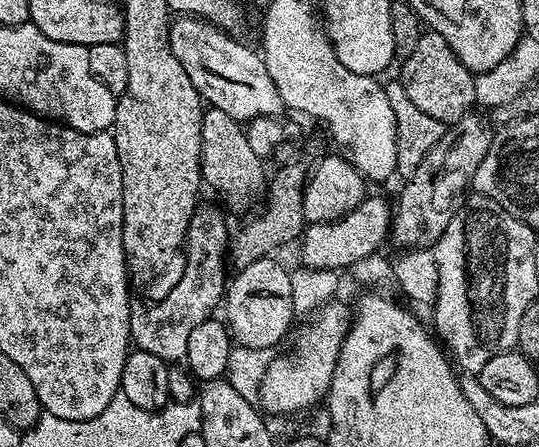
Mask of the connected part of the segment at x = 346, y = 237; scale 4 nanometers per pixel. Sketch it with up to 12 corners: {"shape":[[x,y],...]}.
{"shape":[[367,196],[301,235],[303,267],[351,268],[383,249],[392,206]]}

